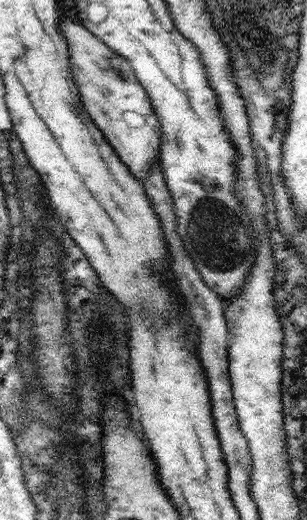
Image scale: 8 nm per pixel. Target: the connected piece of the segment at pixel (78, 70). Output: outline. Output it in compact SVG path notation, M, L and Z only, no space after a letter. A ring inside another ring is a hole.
M63 17L61 31L65 33L69 45L71 73L85 111L111 144L121 162L128 166L132 176L145 183L151 166L160 156L162 134L160 120L155 115L147 91L137 80L129 61L116 54L107 43L80 22Z

